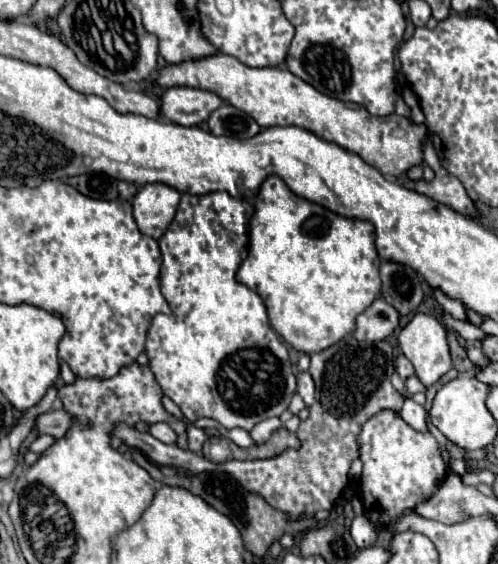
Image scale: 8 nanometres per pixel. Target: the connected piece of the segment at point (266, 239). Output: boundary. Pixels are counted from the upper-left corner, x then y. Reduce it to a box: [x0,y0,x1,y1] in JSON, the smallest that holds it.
[236,175,380,351]

